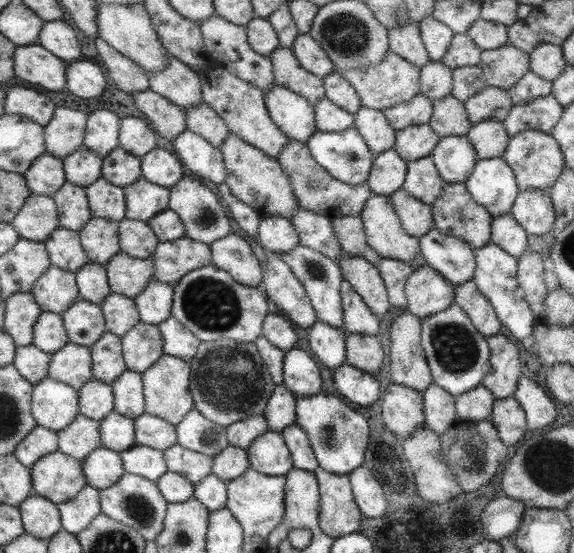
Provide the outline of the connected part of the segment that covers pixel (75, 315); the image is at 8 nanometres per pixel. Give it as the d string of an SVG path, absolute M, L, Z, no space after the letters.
M79 299L64 313L63 320L70 342L93 346L106 332L105 312L99 304Z

